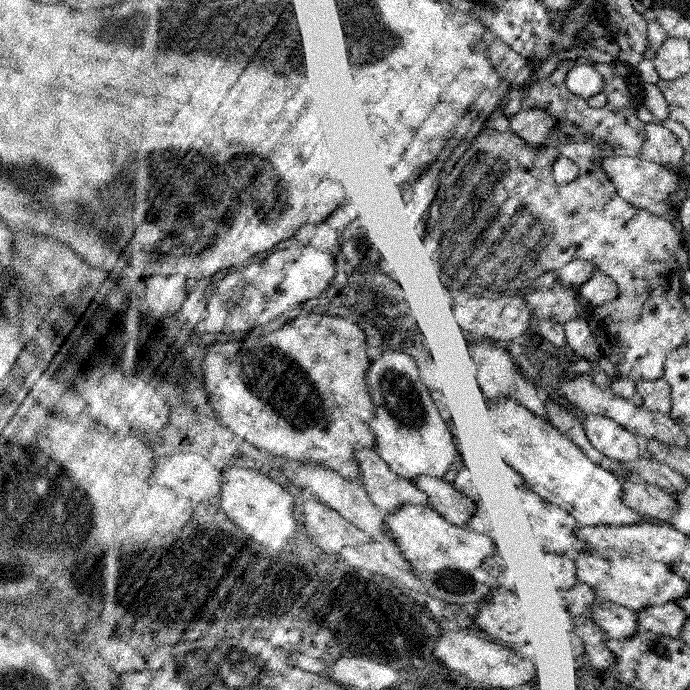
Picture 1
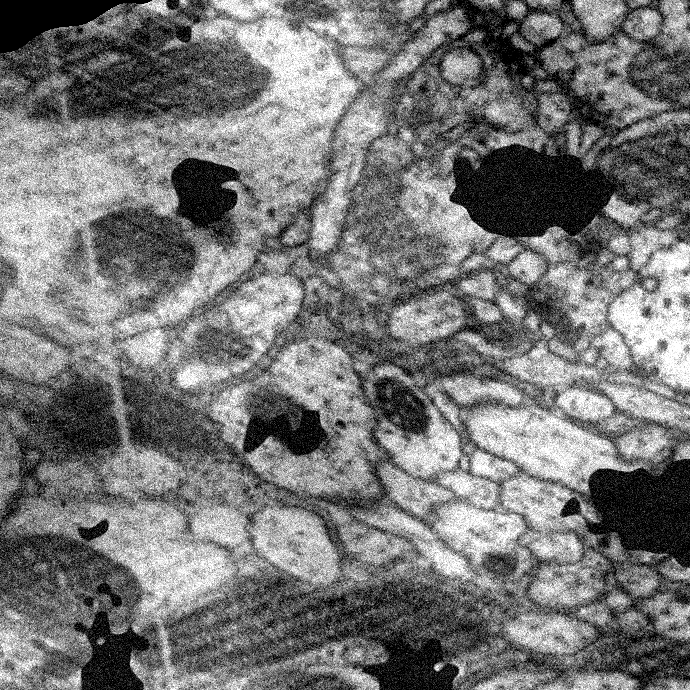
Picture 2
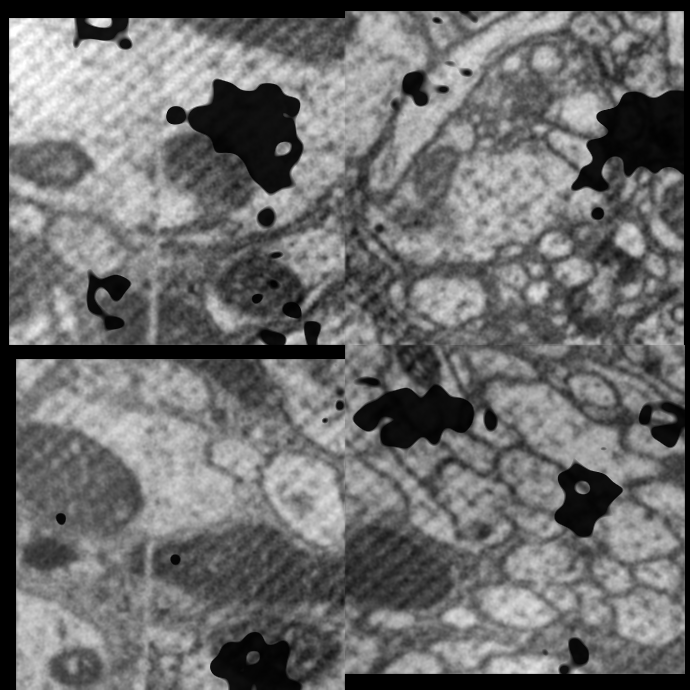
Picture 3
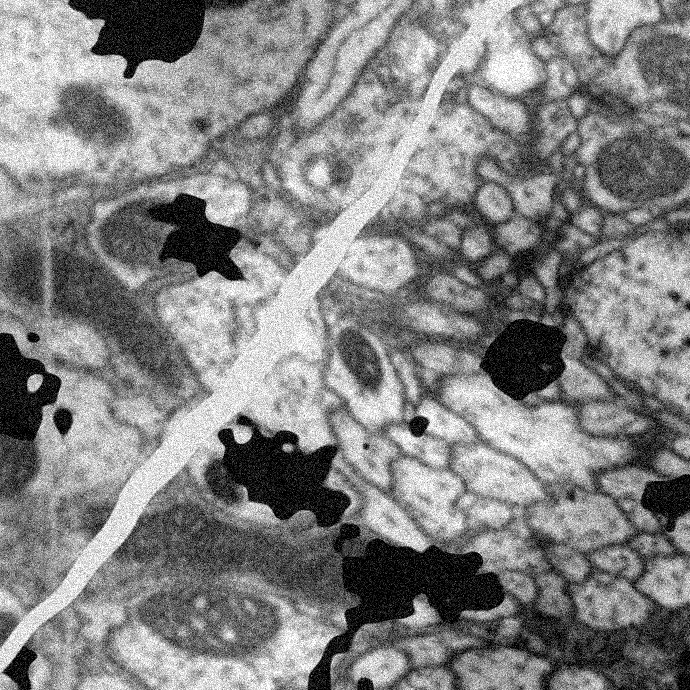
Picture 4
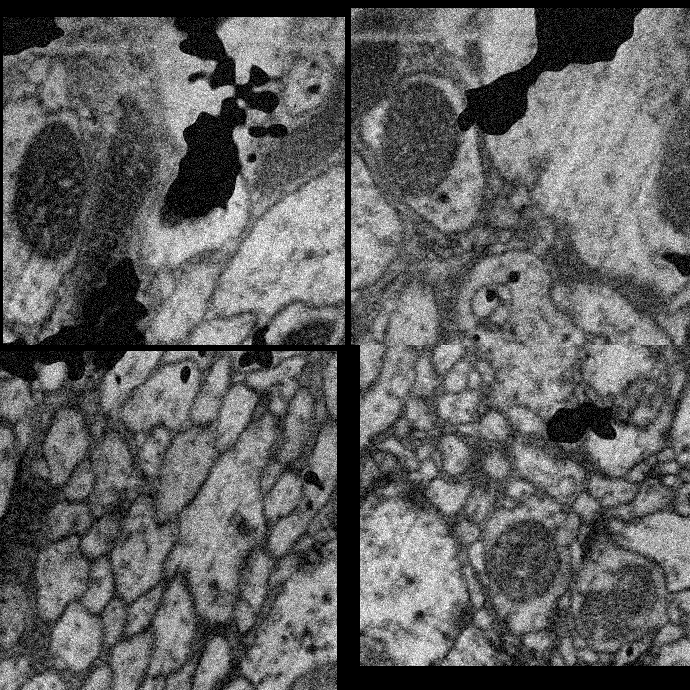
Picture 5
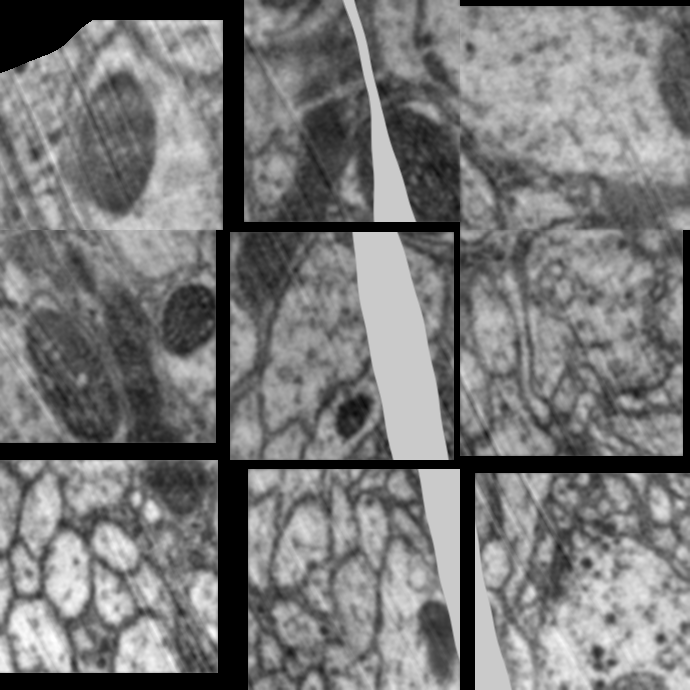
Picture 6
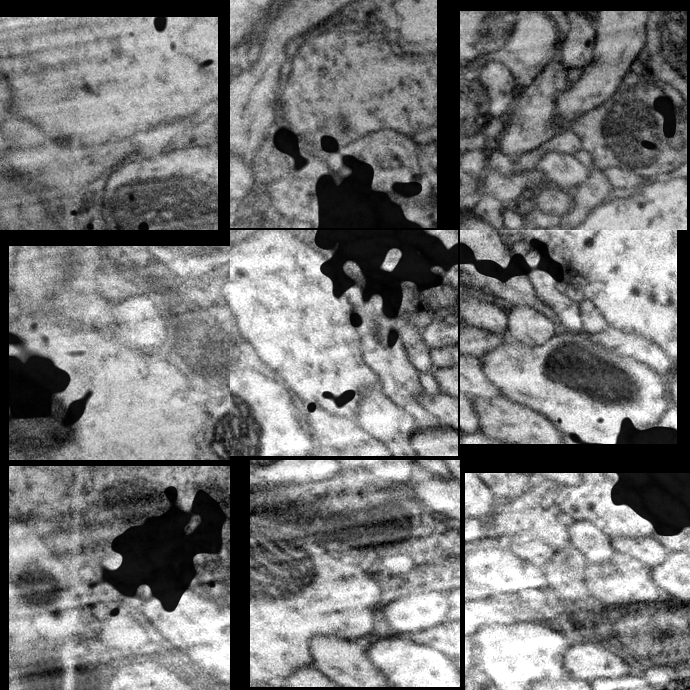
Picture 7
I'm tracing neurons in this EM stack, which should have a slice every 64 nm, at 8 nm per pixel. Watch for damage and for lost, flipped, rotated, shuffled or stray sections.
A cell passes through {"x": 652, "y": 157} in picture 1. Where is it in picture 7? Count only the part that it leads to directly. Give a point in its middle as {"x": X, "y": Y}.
{"x": 576, "y": 49}

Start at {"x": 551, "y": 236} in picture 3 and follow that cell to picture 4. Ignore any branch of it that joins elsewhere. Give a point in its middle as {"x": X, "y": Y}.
{"x": 495, "y": 204}

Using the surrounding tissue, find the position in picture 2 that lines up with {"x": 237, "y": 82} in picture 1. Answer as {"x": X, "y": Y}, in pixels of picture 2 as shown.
{"x": 157, "y": 134}

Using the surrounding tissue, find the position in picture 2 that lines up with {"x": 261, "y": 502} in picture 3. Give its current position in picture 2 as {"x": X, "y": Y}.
{"x": 260, "y": 563}

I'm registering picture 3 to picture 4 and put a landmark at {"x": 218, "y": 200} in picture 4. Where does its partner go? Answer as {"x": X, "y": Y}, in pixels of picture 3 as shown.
{"x": 323, "y": 254}

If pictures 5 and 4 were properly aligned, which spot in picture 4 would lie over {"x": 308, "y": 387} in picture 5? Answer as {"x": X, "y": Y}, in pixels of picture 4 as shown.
{"x": 425, "y": 353}

